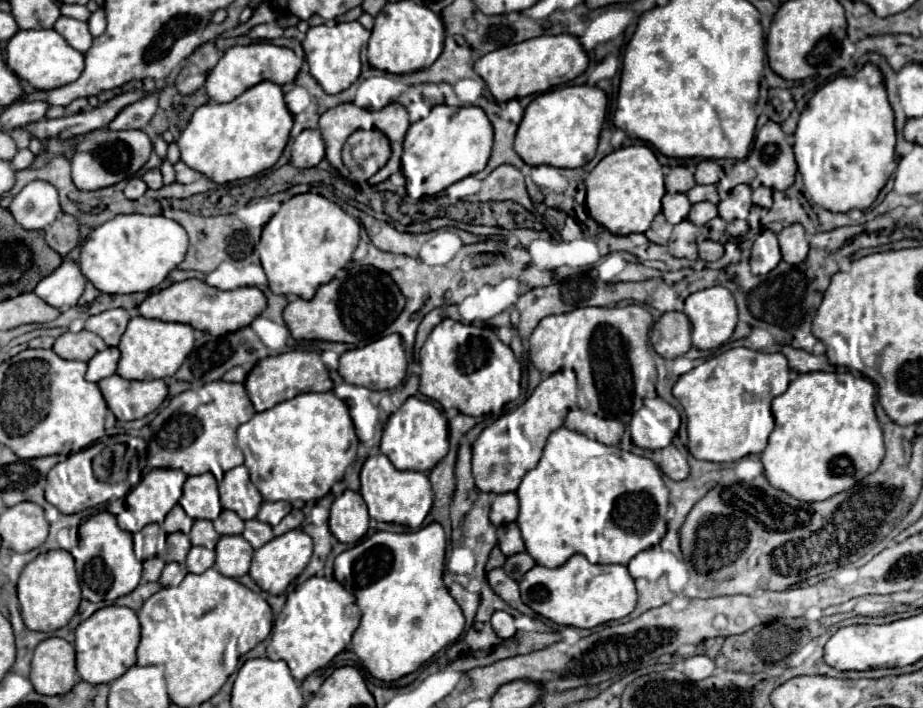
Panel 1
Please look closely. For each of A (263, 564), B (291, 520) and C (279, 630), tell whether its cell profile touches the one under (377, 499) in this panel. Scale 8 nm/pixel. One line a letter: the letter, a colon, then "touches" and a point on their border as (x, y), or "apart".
A: apart
B: apart
C: apart

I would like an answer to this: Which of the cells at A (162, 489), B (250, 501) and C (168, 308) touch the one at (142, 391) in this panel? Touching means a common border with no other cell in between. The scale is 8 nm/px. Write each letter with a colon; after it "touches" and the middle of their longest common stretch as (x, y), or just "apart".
A: apart
B: apart
C: apart

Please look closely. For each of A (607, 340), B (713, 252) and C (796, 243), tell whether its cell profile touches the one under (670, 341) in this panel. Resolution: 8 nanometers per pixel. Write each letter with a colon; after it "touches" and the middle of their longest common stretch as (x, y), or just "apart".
A: touches (649, 333)
B: apart
C: apart

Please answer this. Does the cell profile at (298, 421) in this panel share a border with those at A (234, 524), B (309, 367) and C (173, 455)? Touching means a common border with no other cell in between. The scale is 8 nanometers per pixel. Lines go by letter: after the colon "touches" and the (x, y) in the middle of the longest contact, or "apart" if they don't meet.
A: apart
B: touches (293, 397)
C: touches (238, 428)

